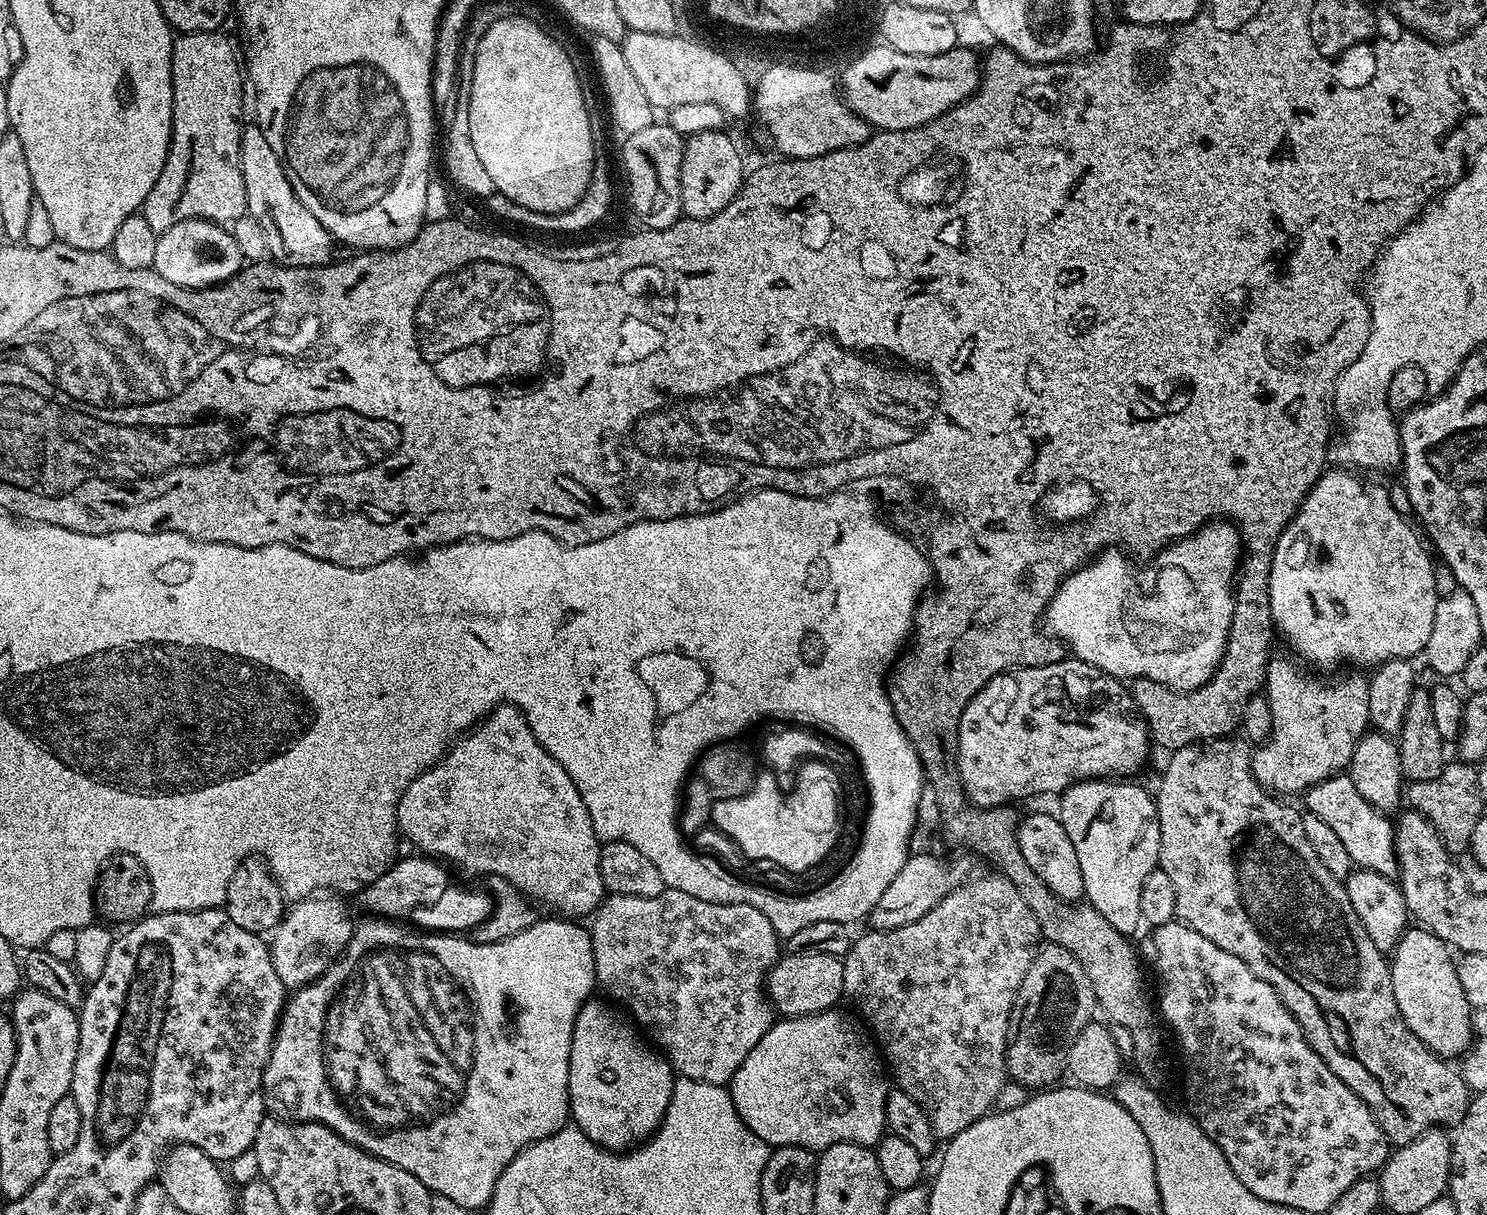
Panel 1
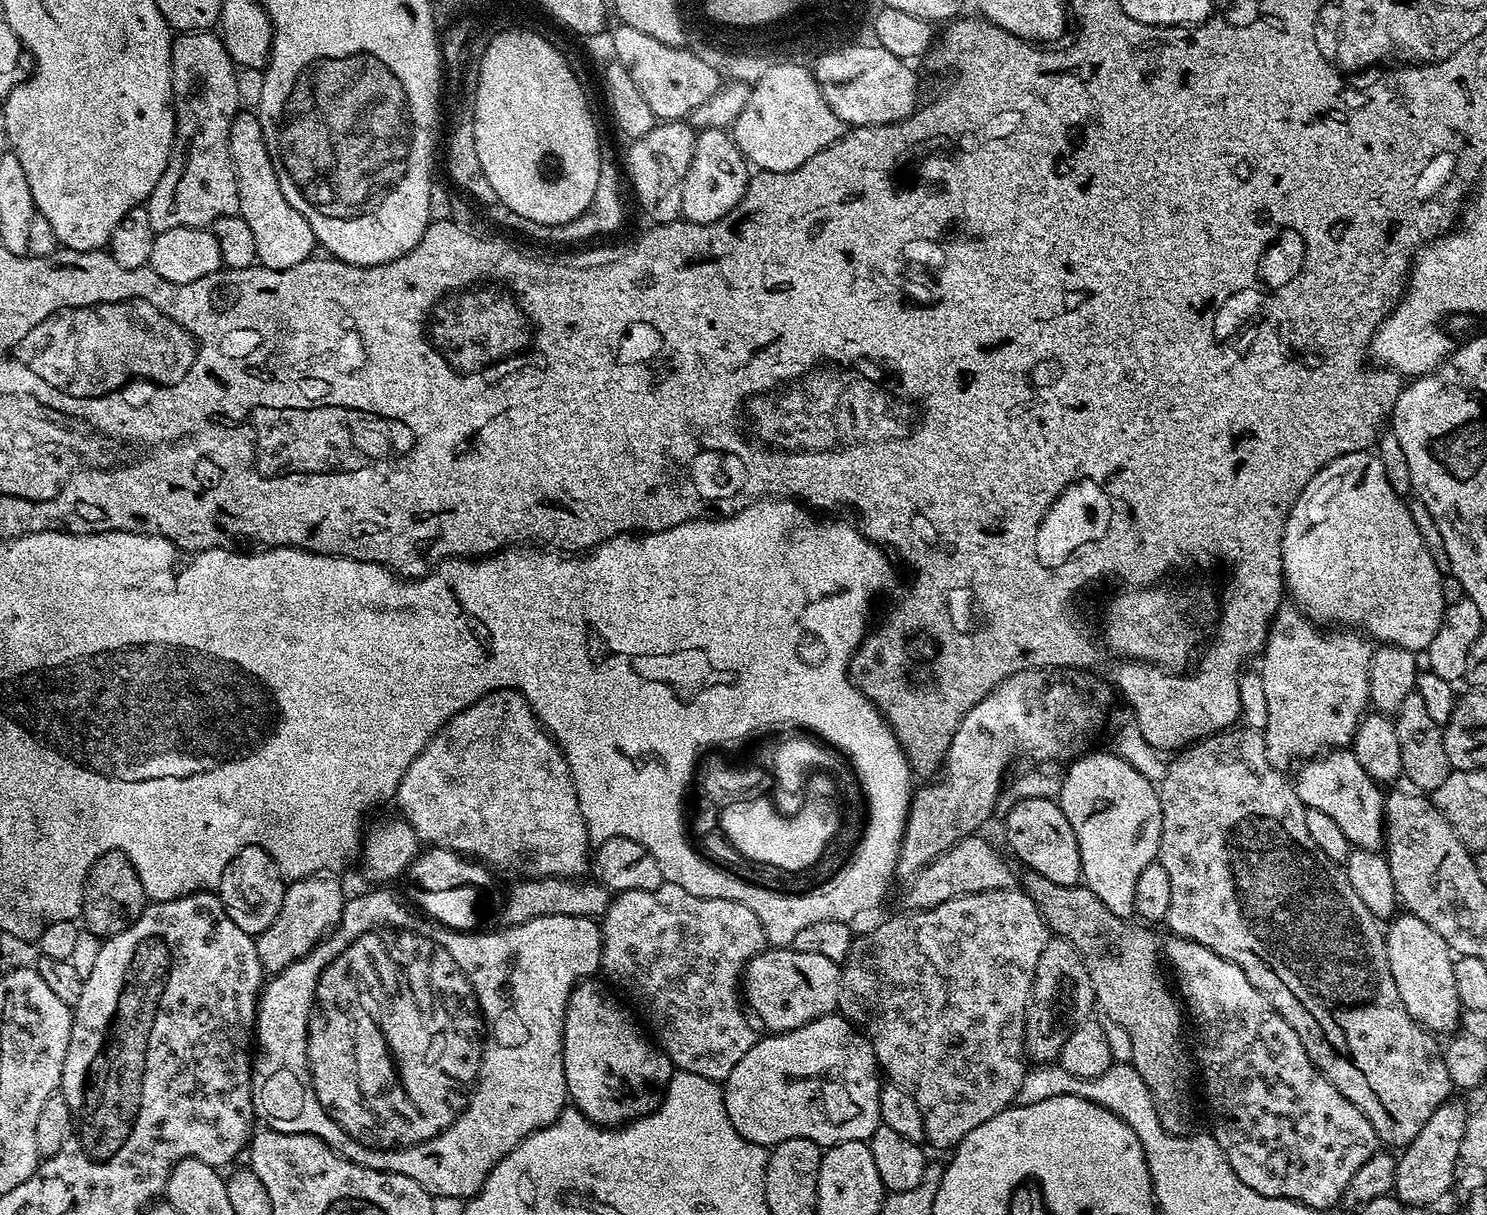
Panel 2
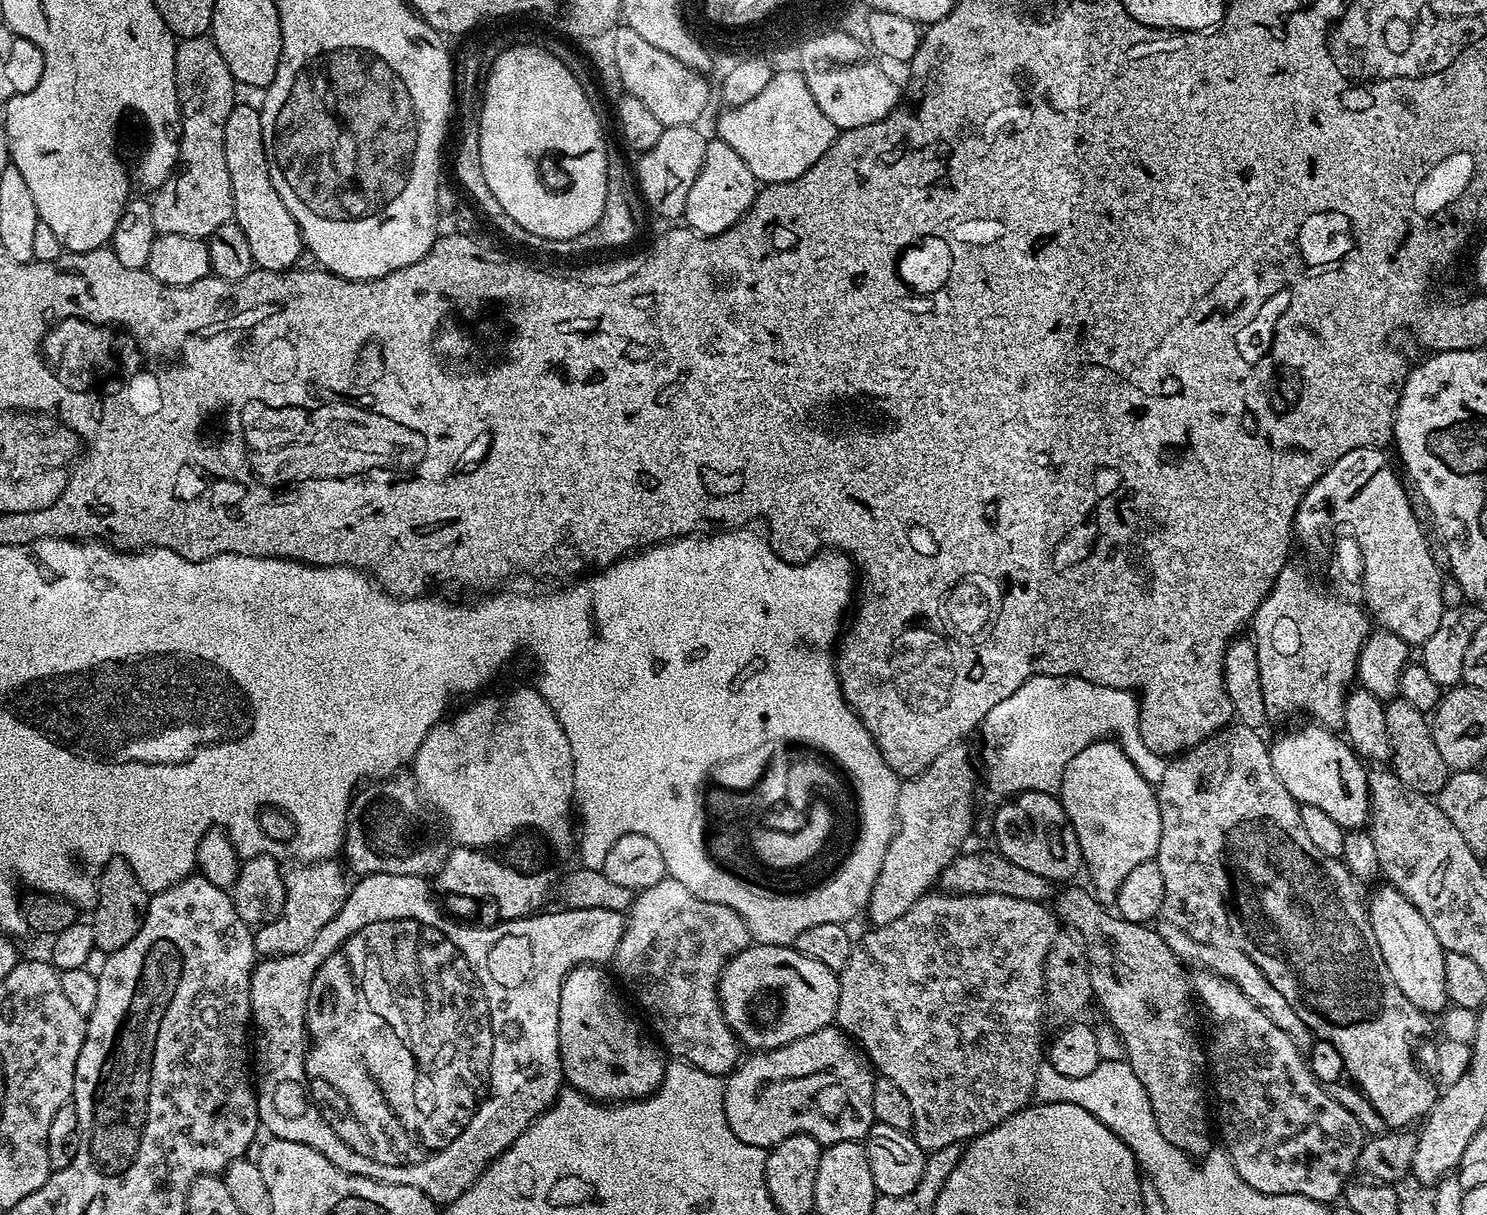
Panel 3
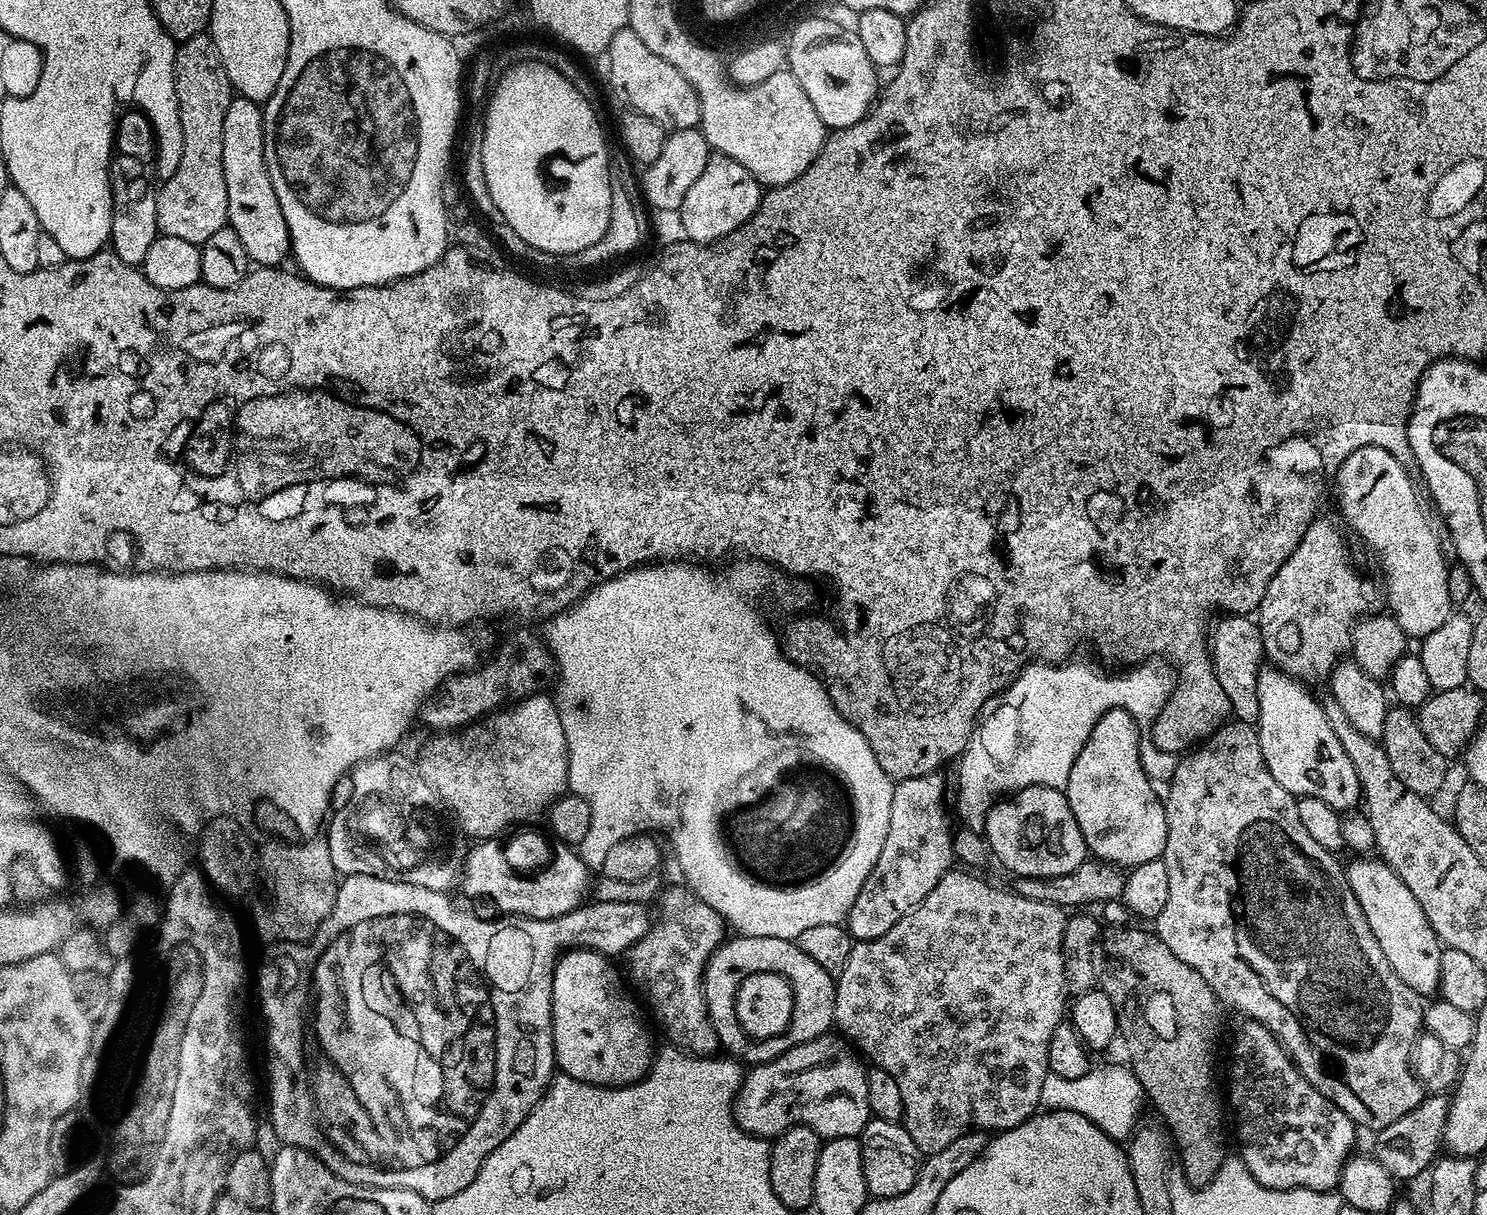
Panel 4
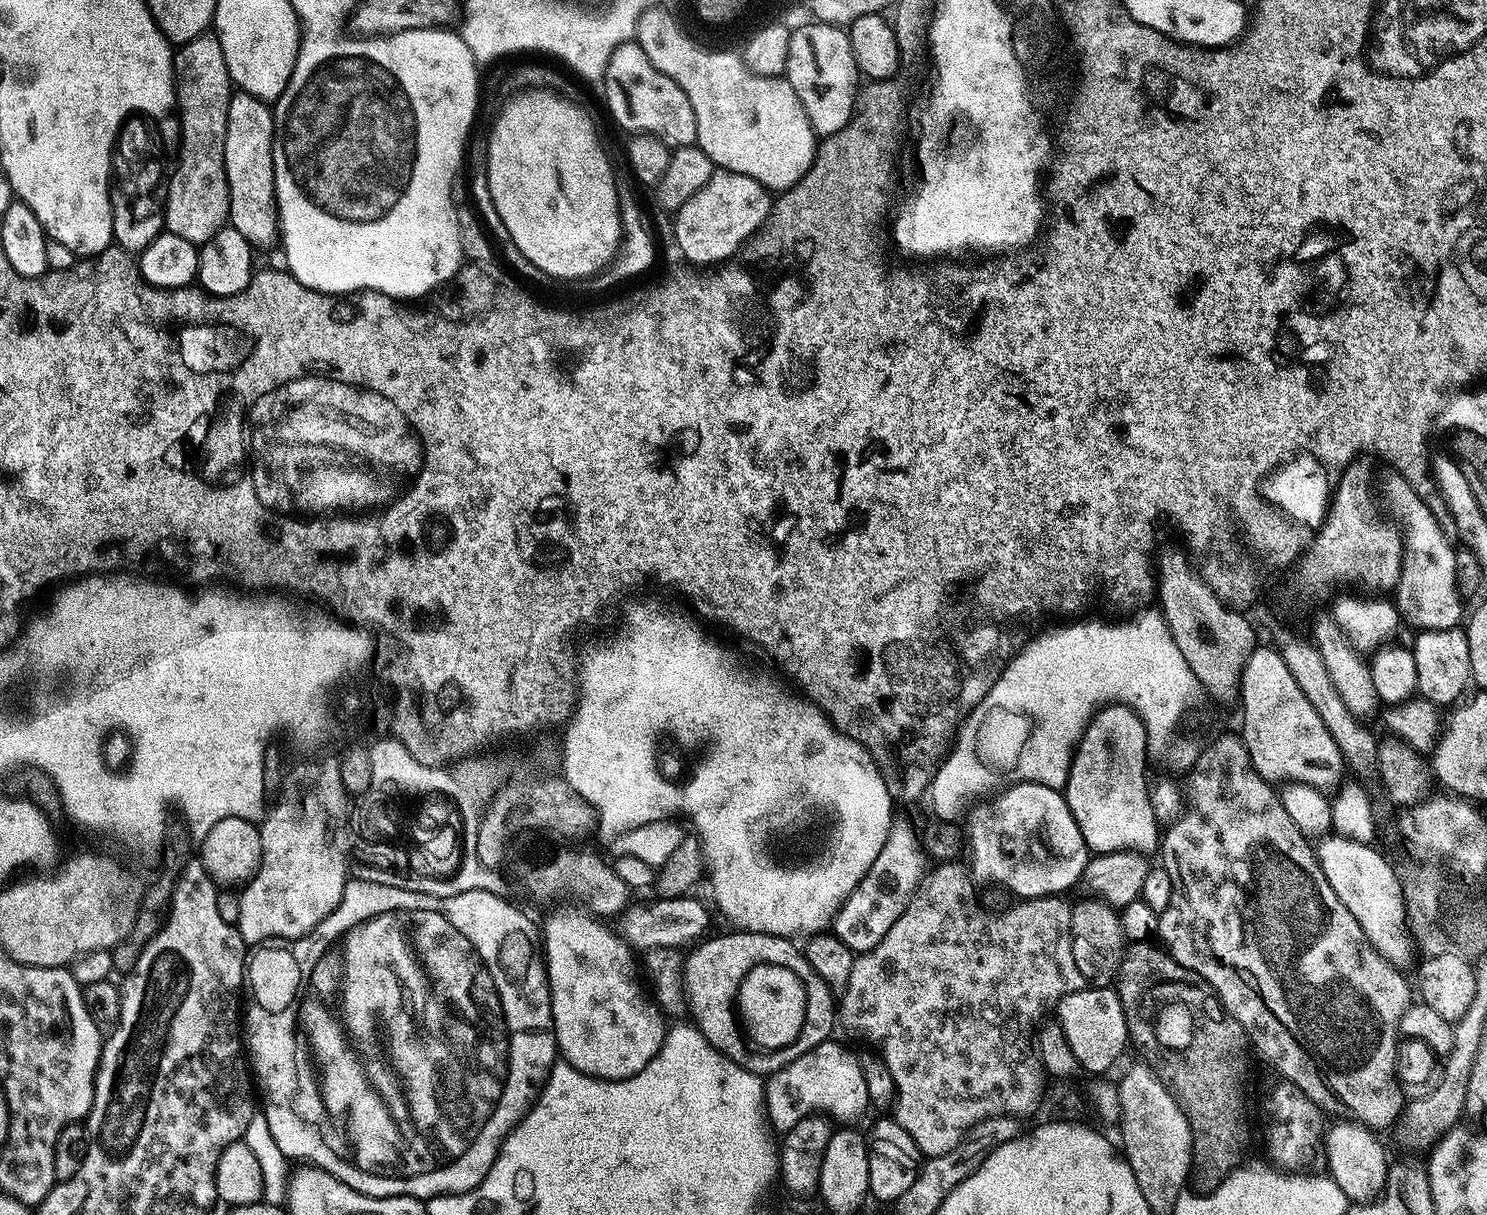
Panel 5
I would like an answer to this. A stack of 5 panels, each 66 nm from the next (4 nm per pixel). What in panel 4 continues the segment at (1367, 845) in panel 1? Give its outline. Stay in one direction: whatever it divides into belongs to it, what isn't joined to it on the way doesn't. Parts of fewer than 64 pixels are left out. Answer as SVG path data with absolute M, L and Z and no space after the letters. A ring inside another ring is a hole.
M1261 665L1258 674L1259 718L1256 729L1259 749L1267 769L1277 774L1300 772L1300 785L1295 795L1322 798L1326 806L1341 814L1348 814L1361 803L1362 789L1358 770L1354 770L1346 750L1324 712L1321 701L1305 689L1301 681L1293 679L1275 665Z

